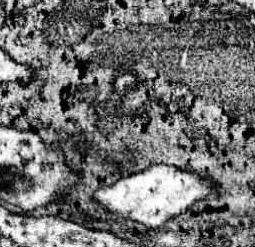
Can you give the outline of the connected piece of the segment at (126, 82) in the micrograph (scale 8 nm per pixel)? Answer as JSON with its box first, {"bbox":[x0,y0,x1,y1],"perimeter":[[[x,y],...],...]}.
{"bbox":[114,73,136,93],"perimeter":[[[120,73],[120,75],[116,77],[114,89],[116,89],[118,93],[124,93],[124,91],[128,91],[130,87],[134,87],[134,81],[136,81],[136,77],[134,77],[132,73]]]}

